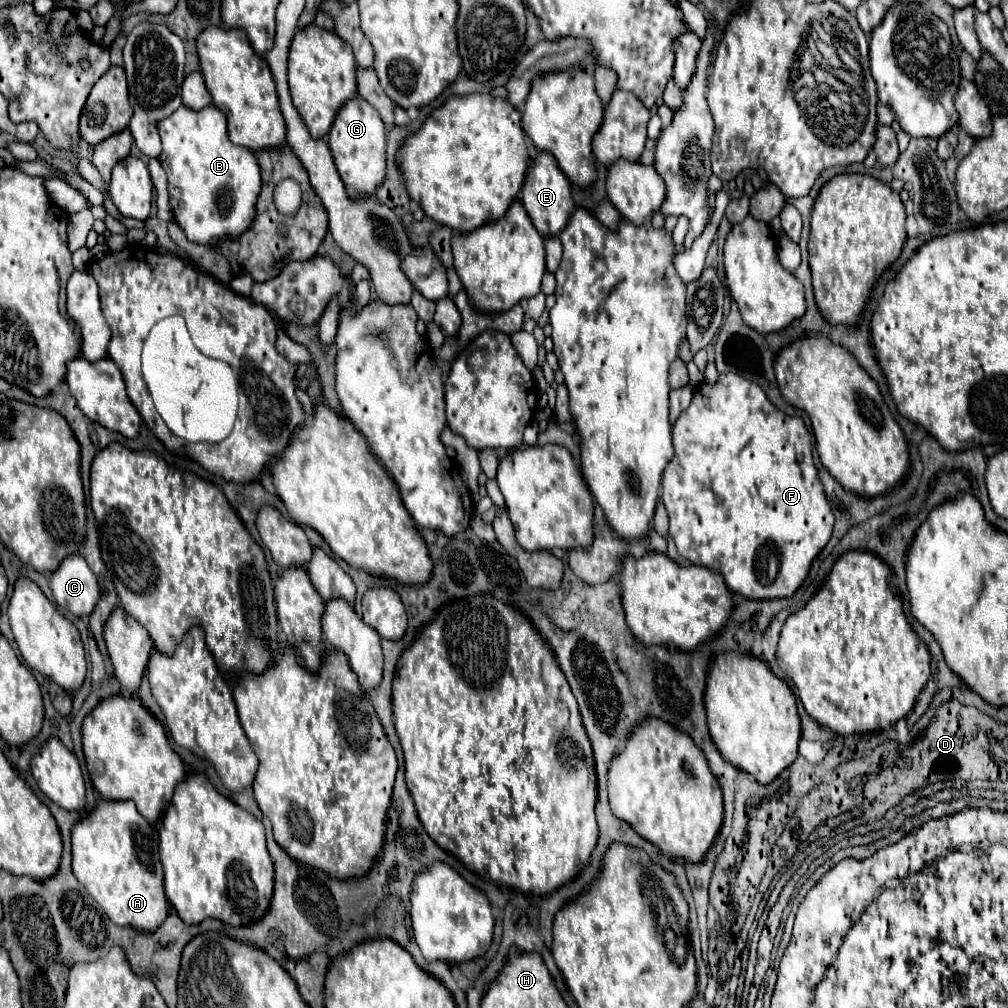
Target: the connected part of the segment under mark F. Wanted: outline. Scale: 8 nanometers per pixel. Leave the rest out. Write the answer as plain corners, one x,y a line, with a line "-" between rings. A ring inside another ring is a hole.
726,373
720,375
714,385
700,383
694,391
690,407
678,417
678,421
672,427
672,441
674,441
674,457
668,463
664,477
662,477
662,501
670,517
670,535
678,547
678,553
694,563
708,567
716,573
720,573
728,585
730,591
748,597
748,599
776,599
776,597
790,597
796,593
796,589
802,585
802,581
808,575
808,569
814,561
814,557
822,551
822,547
830,541
832,527
834,527
834,515
826,501
822,483
818,479
818,471
812,461
812,439
810,433
800,417
788,417
782,411
778,411
766,397
766,393
760,389
760,385
734,375

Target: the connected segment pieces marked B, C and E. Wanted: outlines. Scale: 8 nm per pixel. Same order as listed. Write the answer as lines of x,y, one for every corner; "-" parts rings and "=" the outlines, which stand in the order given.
182,105
172,115
168,115
164,121
160,121
158,133
162,139
162,153
158,159
168,175
170,205
174,211
174,219
186,233
188,241
210,245
228,235
236,237
244,233
254,219
254,205
256,205
256,197
262,185
260,167
258,167
258,159
254,151
250,151
248,147
234,145
230,141
228,119
224,117
224,113
220,113
220,109
216,109
214,105
208,105
200,111
192,111
=
78,553
64,559
60,563
60,569
52,573
50,589
56,603
78,617
92,613
100,593
92,569
88,567
86,559
=
538,151
538,155
530,161
528,173
526,173
526,179
524,179
524,185
520,191
520,201
528,209
532,223
544,237
558,235
564,229
570,213
574,211
574,201
570,197
570,181
558,167
552,153

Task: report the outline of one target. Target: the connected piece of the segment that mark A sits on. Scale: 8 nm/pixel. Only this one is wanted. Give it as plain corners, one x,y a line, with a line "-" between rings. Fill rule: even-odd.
100,799
86,817
76,821
72,827
72,871
80,885
84,885
84,889
98,903
98,907
120,927
152,931
158,929
168,915
164,873
158,857
158,831
138,813
132,801

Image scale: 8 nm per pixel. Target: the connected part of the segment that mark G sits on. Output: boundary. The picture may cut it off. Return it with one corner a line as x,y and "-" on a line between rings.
360,95
346,101
334,117
328,133
328,145
348,193
354,193
354,197
360,193
372,195
384,179
386,165
386,127
376,109
372,109
372,105
368,105
368,101
364,101

